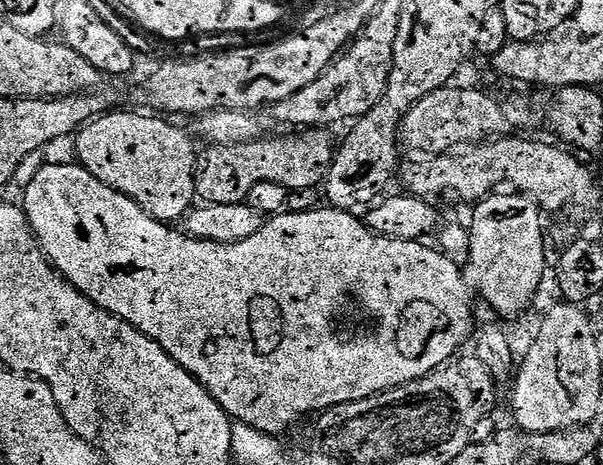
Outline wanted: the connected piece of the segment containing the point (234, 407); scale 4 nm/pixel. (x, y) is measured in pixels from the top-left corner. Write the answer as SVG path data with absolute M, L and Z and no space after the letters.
M45 164L34 176L34 180L30 180L30 184L23 187L22 209L28 215L28 223L37 244L40 245L40 251L70 285L78 288L78 292L82 292L94 304L98 304L98 308L118 315L123 322L130 323L160 345L177 364L186 368L186 372L193 374L208 389L210 396L214 396L214 400L228 413L229 418L242 424L250 424L250 428L258 428L258 432L280 436L283 435L283 430L290 429L299 420L300 414L315 415L317 412L329 410L331 406L341 406L347 402L383 394L385 390L393 390L396 386L418 380L445 362L452 361L457 357L457 349L474 334L474 304L471 303L474 290L501 316L520 314L531 304L532 297L540 290L544 270L535 266L534 255L524 254L524 238L540 238L543 234L545 237L546 226L544 230L544 222L540 219L542 211L536 201L523 192L500 193L504 192L493 192L475 203L473 210L476 211L472 214L468 236L468 262L464 270L459 268L451 255L436 248L431 250L430 247L424 246L428 244L423 241L407 242L401 238L393 238L389 242L389 239L370 229L367 221L360 219L359 222L351 209L325 208L326 210L296 210L293 214L277 213L265 221L262 232L254 232L254 236L246 236L246 240L241 242L211 242L208 239L192 238L183 229L150 216L133 198L126 197L113 186L98 180L79 164Z

